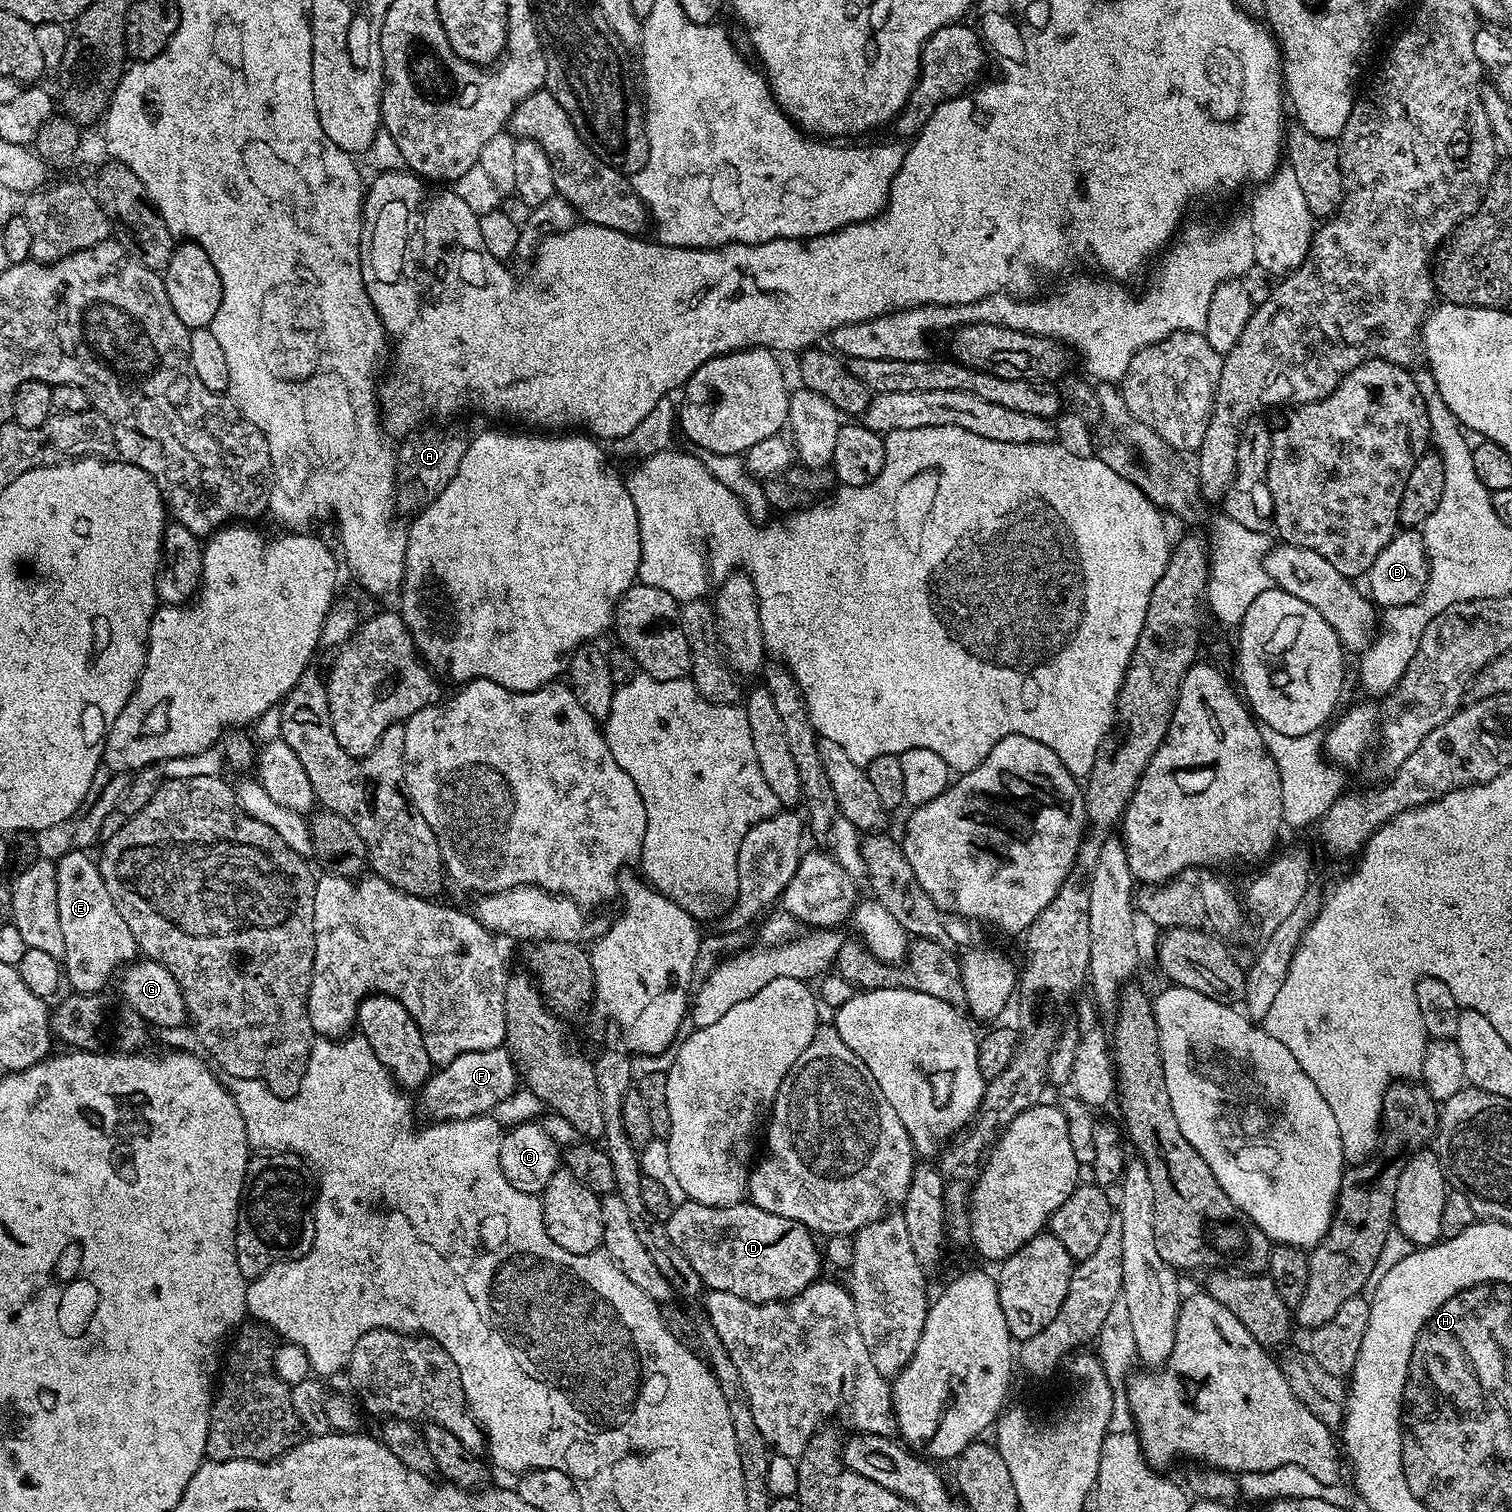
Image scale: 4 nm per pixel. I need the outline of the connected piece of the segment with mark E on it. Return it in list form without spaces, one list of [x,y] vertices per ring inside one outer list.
[[[73,851],[55,861],[58,926],[64,947],[62,972],[73,993],[99,993],[100,987],[112,975],[113,979],[121,966],[137,959],[138,949],[134,934],[130,934],[130,926],[122,922],[122,914],[118,914],[106,890],[106,882],[102,882],[99,863],[93,857],[91,860],[87,851]]]

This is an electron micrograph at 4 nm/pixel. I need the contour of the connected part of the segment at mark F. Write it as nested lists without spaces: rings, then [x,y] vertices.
[[[506,1047],[474,1050],[458,1054],[454,1062],[441,1064],[433,1071],[423,1088],[419,1089],[421,1104],[418,1104],[418,1108],[432,1122],[465,1120],[471,1116],[491,1113],[498,1106],[498,1102],[510,1098],[517,1090],[517,1065]]]

